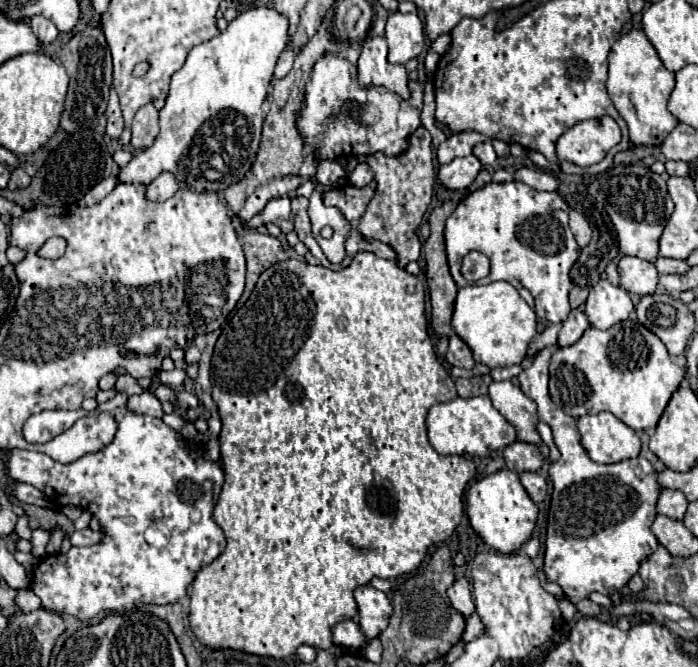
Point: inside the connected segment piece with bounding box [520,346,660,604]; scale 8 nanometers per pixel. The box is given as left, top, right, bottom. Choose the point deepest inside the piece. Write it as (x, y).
(600, 515)

